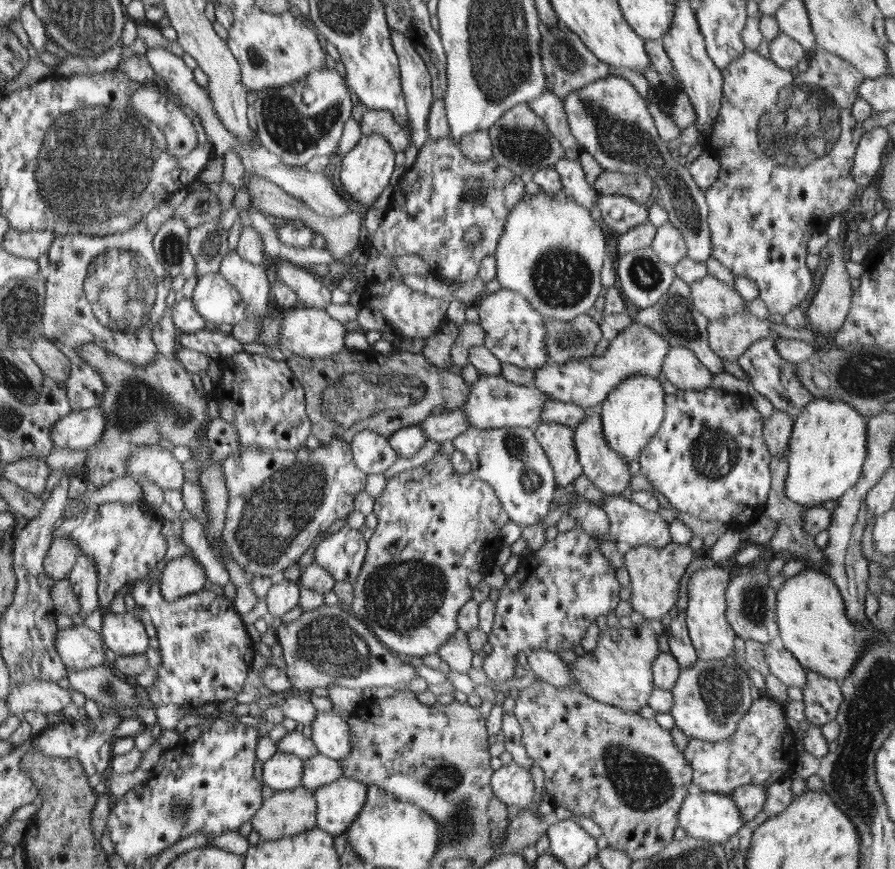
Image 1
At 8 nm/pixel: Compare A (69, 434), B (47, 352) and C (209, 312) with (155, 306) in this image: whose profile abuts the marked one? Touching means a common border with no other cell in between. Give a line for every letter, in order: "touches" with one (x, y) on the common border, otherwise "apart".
A: touches (86, 408)
B: touches (63, 353)
C: apart

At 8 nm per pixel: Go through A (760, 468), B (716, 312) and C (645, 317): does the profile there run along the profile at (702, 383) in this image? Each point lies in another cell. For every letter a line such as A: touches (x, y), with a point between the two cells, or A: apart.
A: touches (695, 391)
B: apart
C: touches (696, 356)

